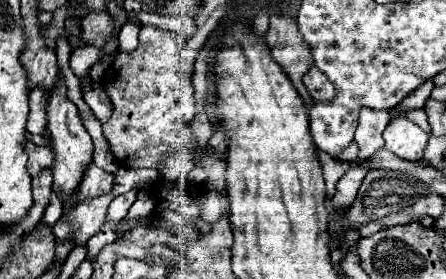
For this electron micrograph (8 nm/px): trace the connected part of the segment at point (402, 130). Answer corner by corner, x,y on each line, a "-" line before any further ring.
395,118
387,124
383,138
385,150
393,152
403,160
415,162
419,160
419,156
423,156
423,148
427,146
429,134
407,118

